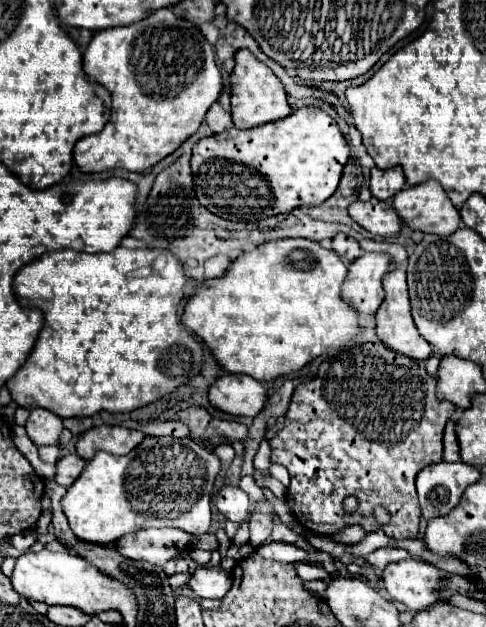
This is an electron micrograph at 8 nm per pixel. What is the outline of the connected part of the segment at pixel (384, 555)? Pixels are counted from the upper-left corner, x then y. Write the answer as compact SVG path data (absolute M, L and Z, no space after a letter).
M379 548L379 550L375 550L375 560L373 560L373 566L377 568L377 570L383 570L389 562L395 562L395 560L403 560L403 558L409 558L411 554L407 552L407 550L403 550L403 548Z

